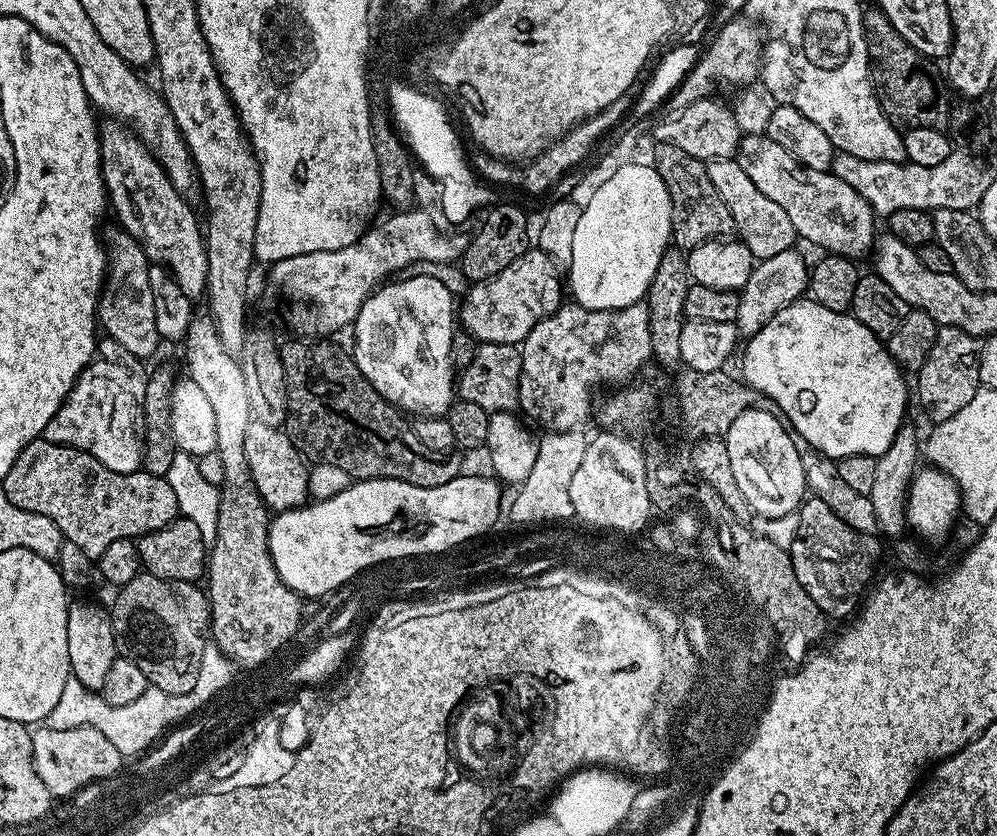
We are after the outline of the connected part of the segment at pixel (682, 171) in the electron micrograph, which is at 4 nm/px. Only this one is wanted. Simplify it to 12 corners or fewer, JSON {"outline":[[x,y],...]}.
{"outline":[[657,143],[681,250],[733,235],[703,160]]}

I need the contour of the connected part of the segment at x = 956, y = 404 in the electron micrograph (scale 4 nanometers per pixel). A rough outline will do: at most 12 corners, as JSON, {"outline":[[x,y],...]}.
{"outline":[[937,327],[914,376],[932,422],[949,420],[980,386],[981,341]]}

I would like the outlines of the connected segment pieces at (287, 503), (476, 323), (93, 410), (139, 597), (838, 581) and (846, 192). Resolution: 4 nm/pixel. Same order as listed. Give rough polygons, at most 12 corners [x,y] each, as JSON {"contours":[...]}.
{"contours":[[[253,419],[246,462],[273,513],[309,499],[309,465],[285,429]],[[529,247],[462,297],[463,331],[524,341],[562,304],[562,272]],[[114,340],[43,439],[115,472],[144,462],[145,365]],[[142,570],[115,595],[119,655],[189,692],[210,632],[205,589]],[[809,495],[790,549],[794,574],[833,621],[857,611],[875,535]],[[764,132],[734,159],[797,237],[860,258],[876,214],[852,186],[810,170]]]}

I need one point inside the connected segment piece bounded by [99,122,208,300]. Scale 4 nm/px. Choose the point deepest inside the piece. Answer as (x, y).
(151, 209)

